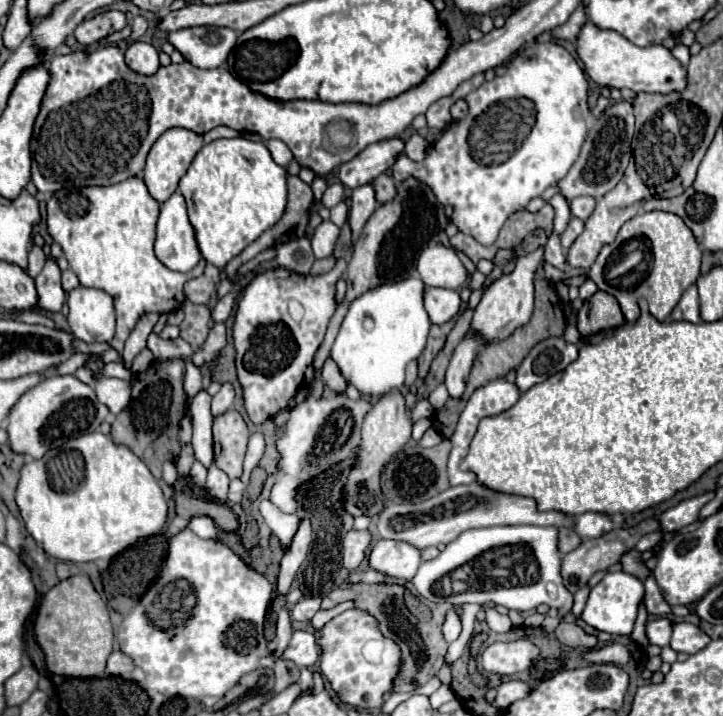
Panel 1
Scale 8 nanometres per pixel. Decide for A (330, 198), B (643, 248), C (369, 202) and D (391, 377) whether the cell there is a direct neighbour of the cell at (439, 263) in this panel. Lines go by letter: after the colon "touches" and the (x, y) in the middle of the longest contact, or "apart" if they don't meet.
A: apart
B: apart
C: apart
D: touches (423, 281)

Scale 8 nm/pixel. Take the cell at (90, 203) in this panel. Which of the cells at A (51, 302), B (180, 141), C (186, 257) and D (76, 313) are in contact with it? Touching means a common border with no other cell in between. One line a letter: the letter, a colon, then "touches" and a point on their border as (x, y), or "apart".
A: touches (60, 247)
B: touches (148, 190)
C: touches (156, 255)
D: touches (113, 304)

